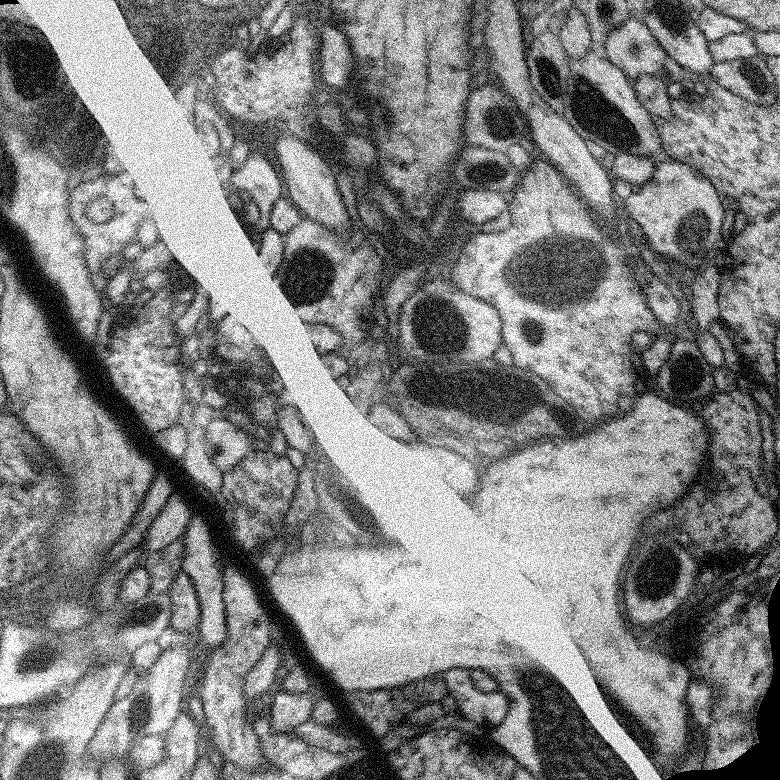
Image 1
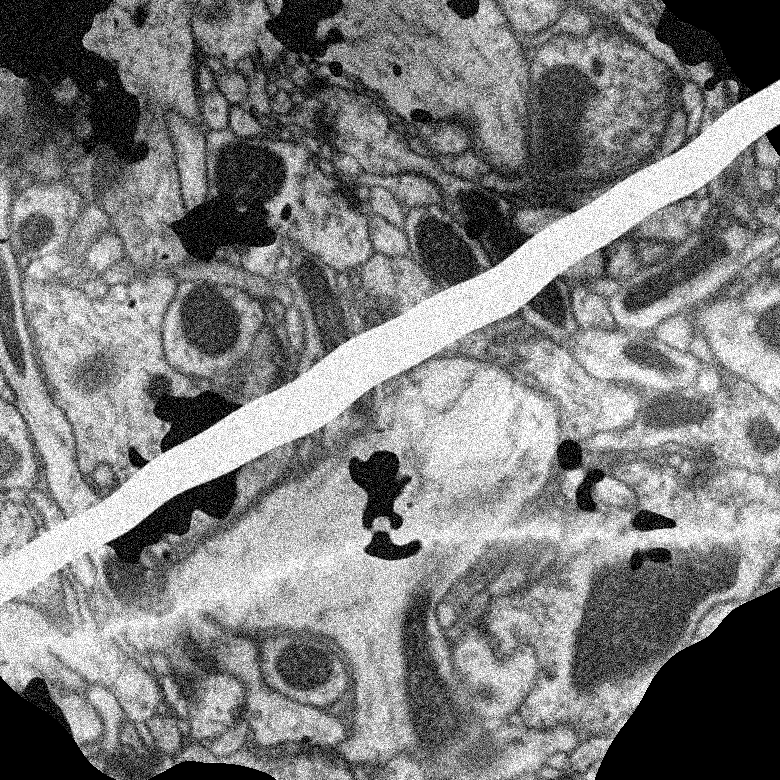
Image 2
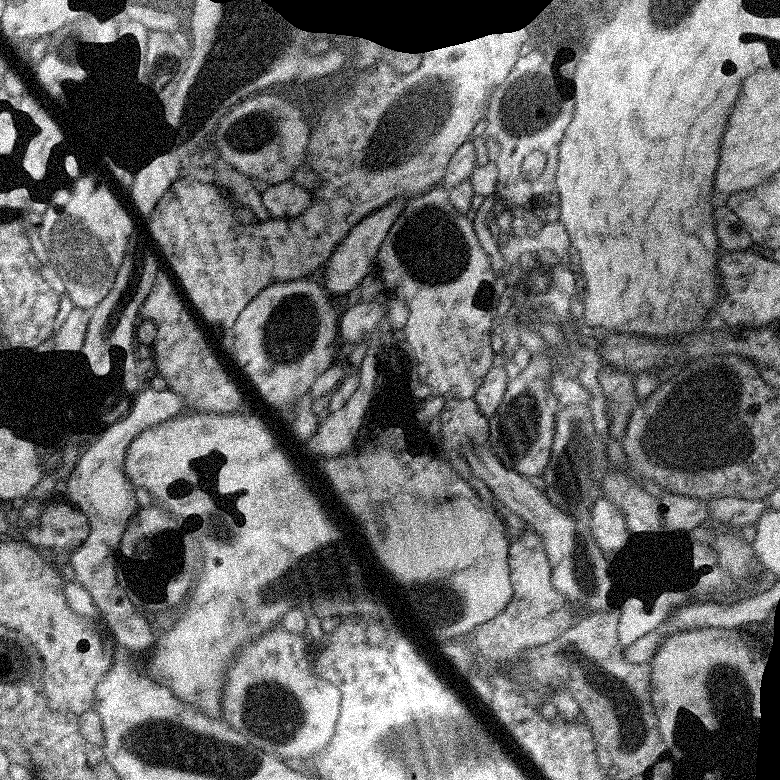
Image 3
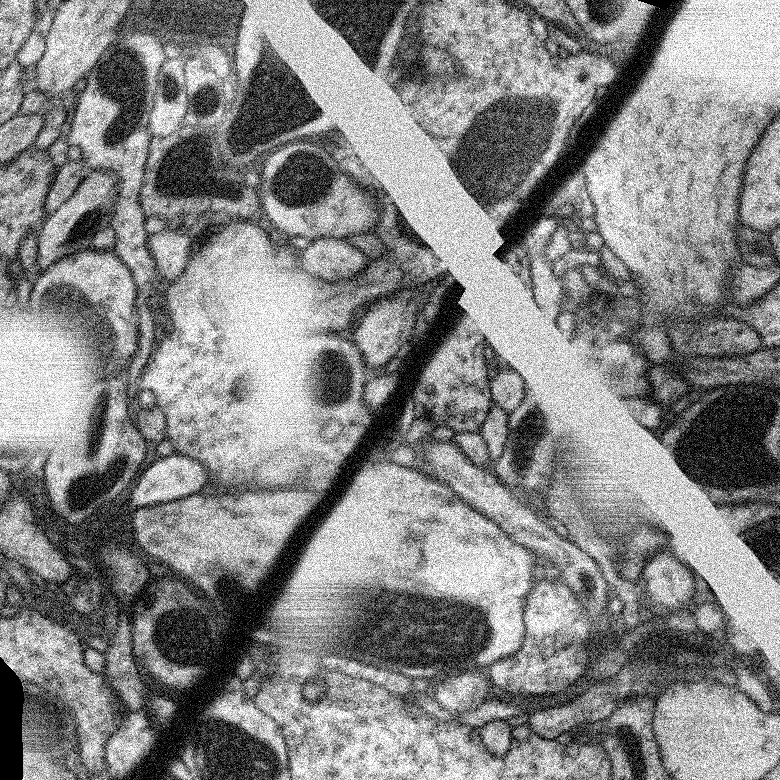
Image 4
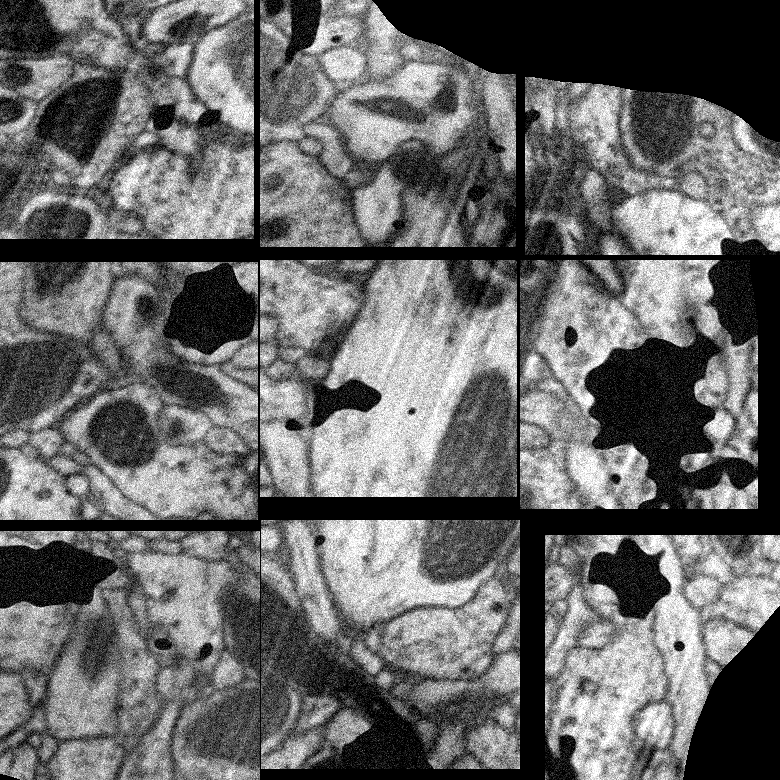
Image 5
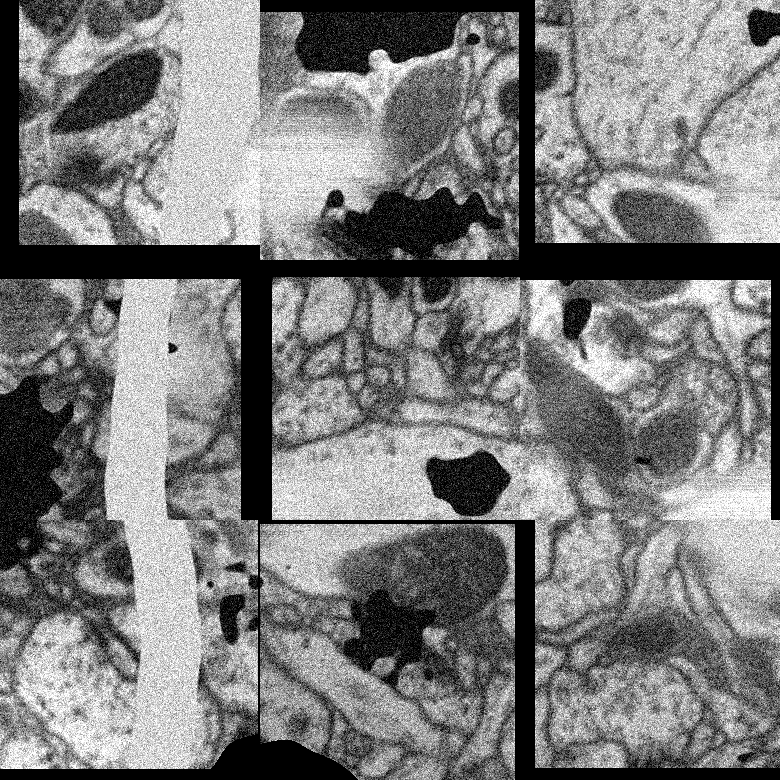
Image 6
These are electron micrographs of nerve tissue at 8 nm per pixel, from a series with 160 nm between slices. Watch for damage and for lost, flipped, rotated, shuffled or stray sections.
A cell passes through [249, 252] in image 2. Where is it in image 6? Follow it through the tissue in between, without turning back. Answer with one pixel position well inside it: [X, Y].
[322, 362]

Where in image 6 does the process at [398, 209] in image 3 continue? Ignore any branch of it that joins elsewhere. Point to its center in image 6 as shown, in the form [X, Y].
[330, 301]

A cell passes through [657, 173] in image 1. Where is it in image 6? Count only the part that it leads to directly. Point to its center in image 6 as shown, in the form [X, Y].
[26, 286]

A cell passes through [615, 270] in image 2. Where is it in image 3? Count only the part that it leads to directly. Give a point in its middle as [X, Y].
[682, 514]

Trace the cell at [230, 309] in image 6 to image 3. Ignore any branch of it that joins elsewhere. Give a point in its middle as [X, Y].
[288, 335]

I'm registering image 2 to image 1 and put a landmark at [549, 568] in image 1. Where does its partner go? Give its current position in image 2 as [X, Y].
[369, 582]

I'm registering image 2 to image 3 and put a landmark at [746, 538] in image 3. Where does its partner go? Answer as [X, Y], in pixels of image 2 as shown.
[697, 204]

